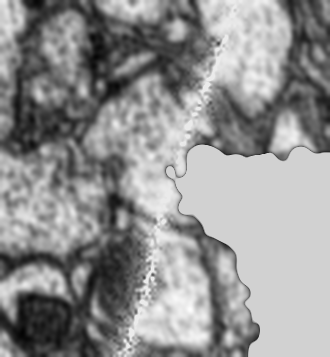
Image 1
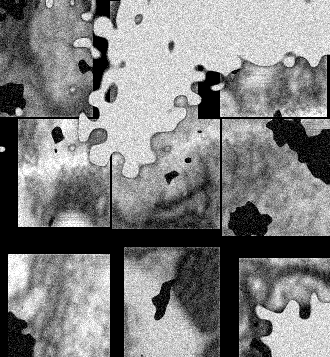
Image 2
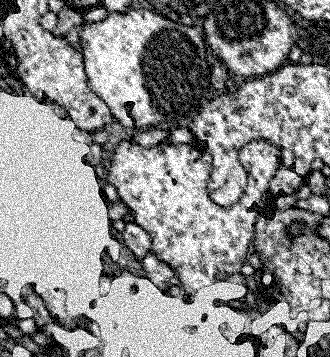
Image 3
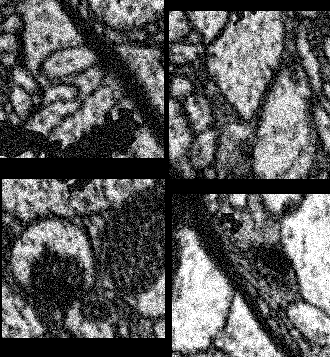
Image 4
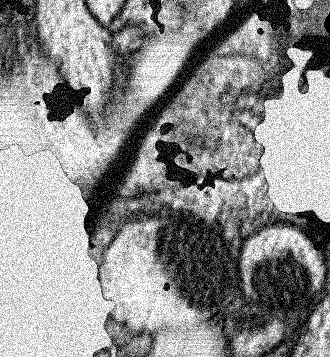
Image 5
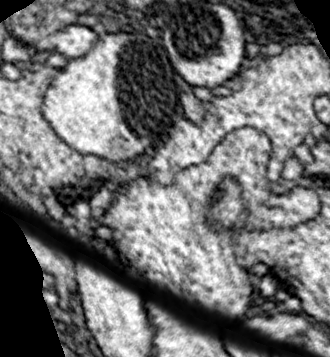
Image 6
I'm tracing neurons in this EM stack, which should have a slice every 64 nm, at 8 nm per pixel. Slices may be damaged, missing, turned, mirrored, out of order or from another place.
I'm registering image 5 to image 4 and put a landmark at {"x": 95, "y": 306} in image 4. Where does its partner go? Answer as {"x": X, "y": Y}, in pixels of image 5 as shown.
{"x": 246, "y": 320}

